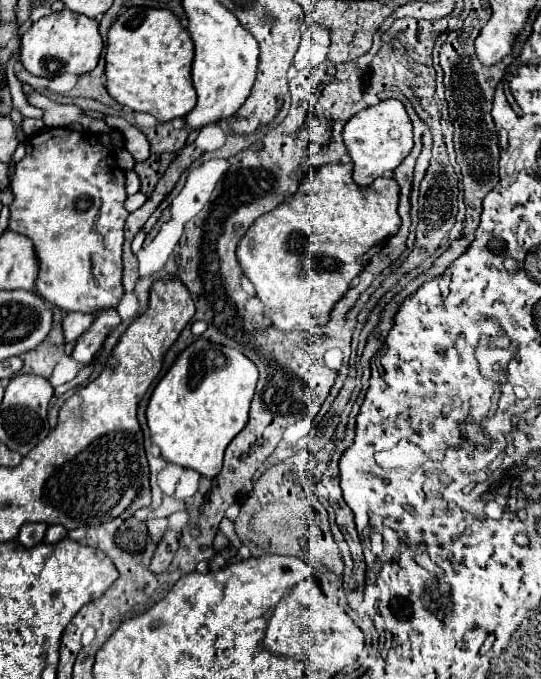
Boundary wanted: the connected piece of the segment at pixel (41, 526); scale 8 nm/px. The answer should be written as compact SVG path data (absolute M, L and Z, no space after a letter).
M25 523L19 529L17 543L21 543L23 547L39 545L43 541L43 537L45 537L45 531L47 531L47 525L45 523Z

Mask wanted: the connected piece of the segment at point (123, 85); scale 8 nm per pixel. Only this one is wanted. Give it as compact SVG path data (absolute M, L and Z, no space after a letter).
M133 5L125 9L109 27L107 51L105 51L105 77L109 95L127 105L133 111L147 111L155 115L157 121L171 121L175 117L185 117L195 107L195 89L191 83L191 63L193 63L193 41L187 29L181 25L179 17L169 9L153 9Z

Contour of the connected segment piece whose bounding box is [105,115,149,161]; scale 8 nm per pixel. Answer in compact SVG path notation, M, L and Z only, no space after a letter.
M105 115L105 123L123 135L125 149L135 157L135 161L145 161L149 157L149 141L135 125L131 125L123 117L115 117L115 115Z

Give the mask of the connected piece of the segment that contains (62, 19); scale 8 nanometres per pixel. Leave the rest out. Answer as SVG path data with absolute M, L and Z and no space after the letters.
M63 9L59 13L41 17L21 35L19 61L25 71L37 77L57 77L63 73L83 75L95 69L101 49L103 49L103 39L99 35L97 21Z

